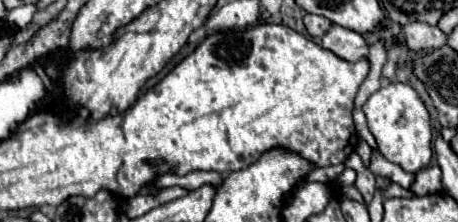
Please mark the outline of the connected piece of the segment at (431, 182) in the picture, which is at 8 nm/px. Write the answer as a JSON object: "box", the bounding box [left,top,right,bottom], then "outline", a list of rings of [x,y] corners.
{"box":[409,165,441,197],"outline":[[[431,165],[431,167],[415,173],[415,181],[411,183],[409,191],[419,197],[423,197],[427,193],[439,193],[441,191],[441,169],[437,165]]]}

